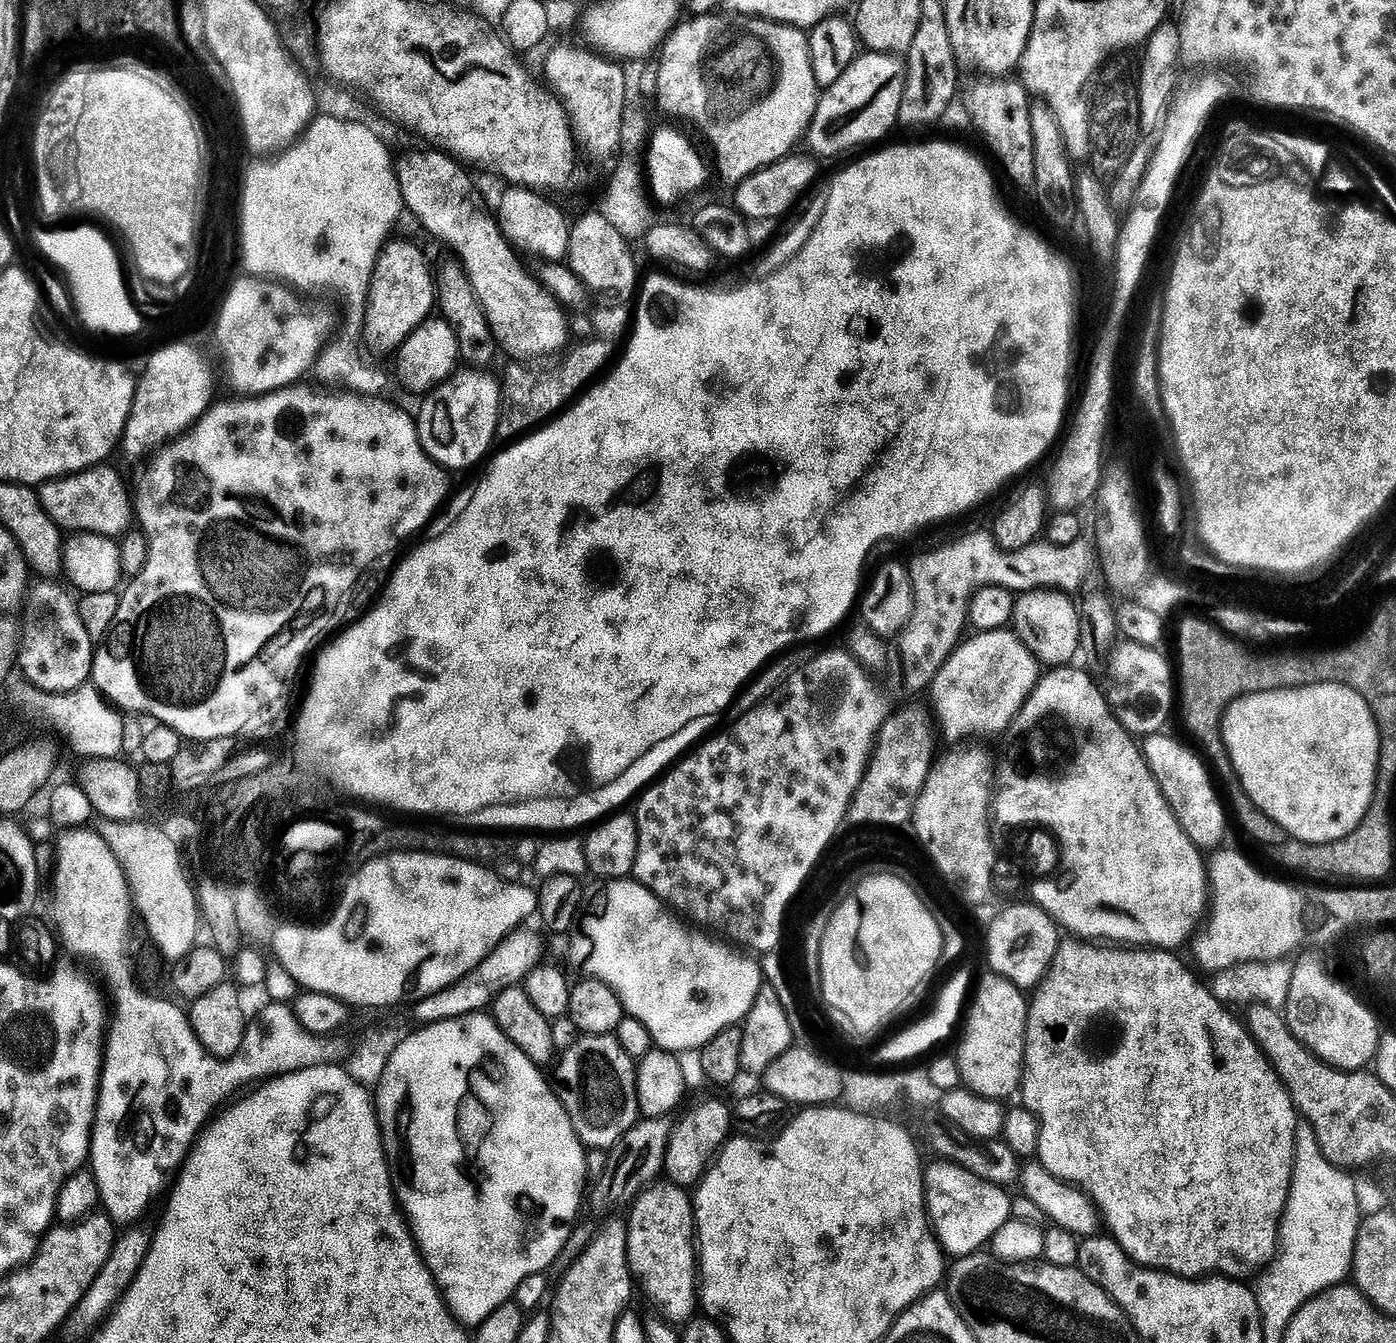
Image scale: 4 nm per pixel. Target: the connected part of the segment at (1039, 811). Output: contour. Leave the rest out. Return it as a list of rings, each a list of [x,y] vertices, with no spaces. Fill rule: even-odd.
[[[1061,666],[1047,674],[1041,675],[1036,689],[1028,695],[1028,700],[1020,708],[1020,712],[1007,729],[1008,761],[1003,761],[1006,770],[1004,776],[1004,796],[1000,796],[1000,816],[1004,820],[1019,823],[1020,820],[1044,820],[1044,824],[1058,826],[1060,836],[1064,836],[1064,844],[1068,844],[1068,864],[1073,864],[1071,886],[1045,886],[1036,888],[1036,896],[1040,896],[1039,907],[1043,908],[1061,929],[1069,928],[1071,935],[1083,938],[1088,942],[1115,942],[1120,946],[1147,946],[1152,950],[1180,950],[1184,943],[1193,939],[1194,933],[1201,927],[1210,904],[1210,885],[1206,871],[1206,860],[1201,849],[1193,844],[1176,820],[1168,799],[1162,794],[1158,782],[1148,769],[1143,751],[1136,748],[1133,737],[1120,725],[1120,721],[1112,714],[1112,709],[1105,695],[1096,690],[1096,684],[1088,677],[1087,671],[1076,666]]]

